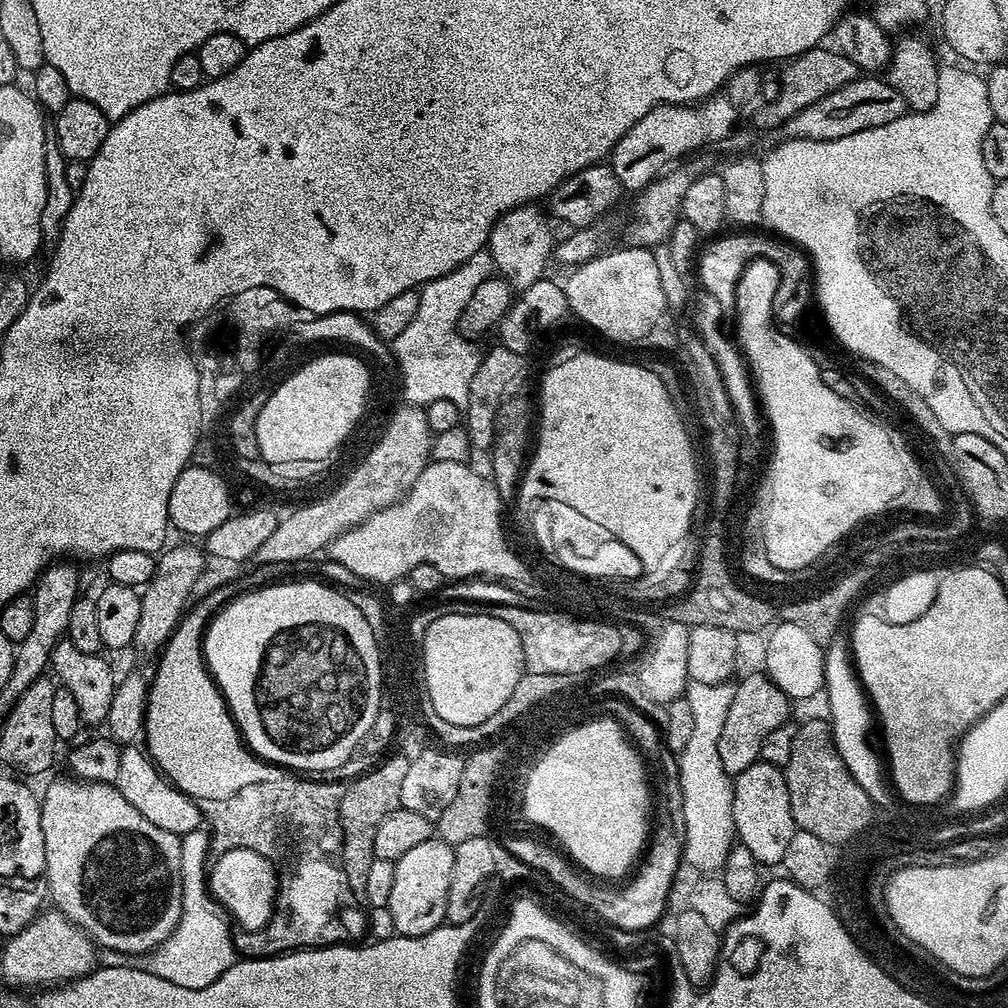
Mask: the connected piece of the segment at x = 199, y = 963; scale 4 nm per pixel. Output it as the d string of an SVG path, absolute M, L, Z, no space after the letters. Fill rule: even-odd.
M203 827L195 828L190 834L180 837L180 845L182 846L182 914L178 926L170 934L170 938L166 938L157 948L152 949L150 970L154 974L158 974L158 978L166 978L166 982L174 982L174 986L186 986L186 990L202 990L206 986L210 986L210 982L214 982L219 976L226 974L226 970L230 970L230 966L238 959L238 953L233 925L224 909L216 903L208 887L206 869L210 864L209 833Z

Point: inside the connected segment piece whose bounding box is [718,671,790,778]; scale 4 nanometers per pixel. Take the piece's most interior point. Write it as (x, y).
(760, 706)

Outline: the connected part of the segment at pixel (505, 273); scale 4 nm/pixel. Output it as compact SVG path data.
M531 204L508 211L496 220L488 236L486 250L494 258L497 273L517 293L524 292L545 277L546 266L551 263L554 254L556 238L552 236L547 213L539 208L539 205Z

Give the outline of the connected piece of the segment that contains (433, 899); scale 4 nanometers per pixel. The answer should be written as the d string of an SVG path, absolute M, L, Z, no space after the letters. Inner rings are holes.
M433 838L402 854L400 860L395 861L394 886L390 889L390 902L387 908L394 918L394 926L401 936L421 936L430 934L430 930L445 923L446 898L450 894L450 874L454 874L454 847L444 840Z

